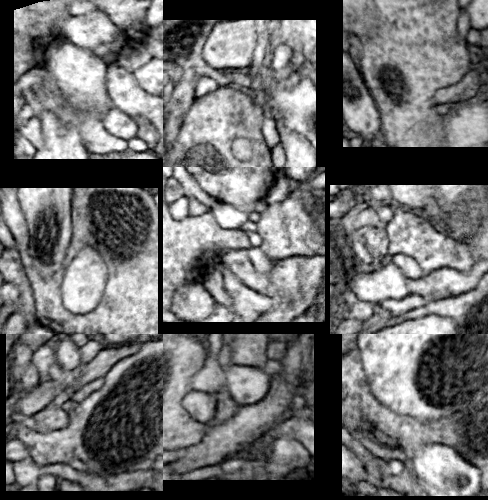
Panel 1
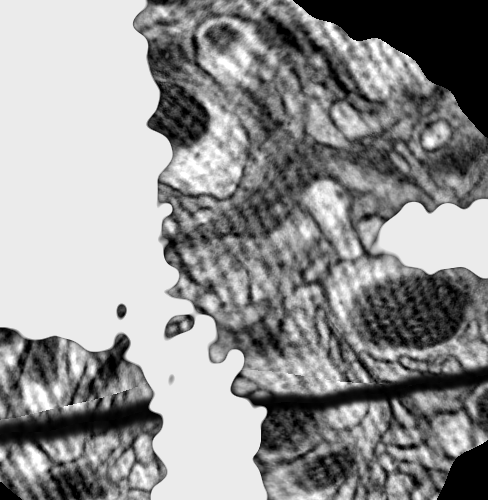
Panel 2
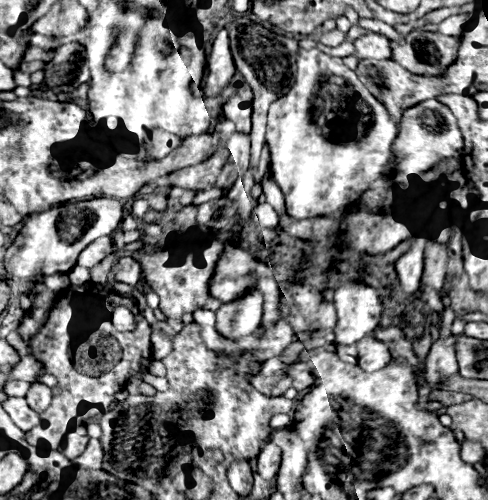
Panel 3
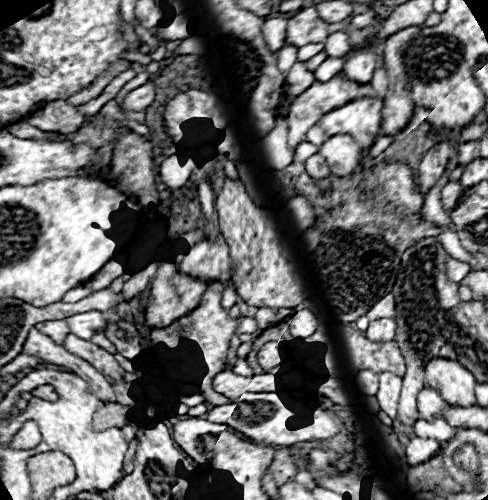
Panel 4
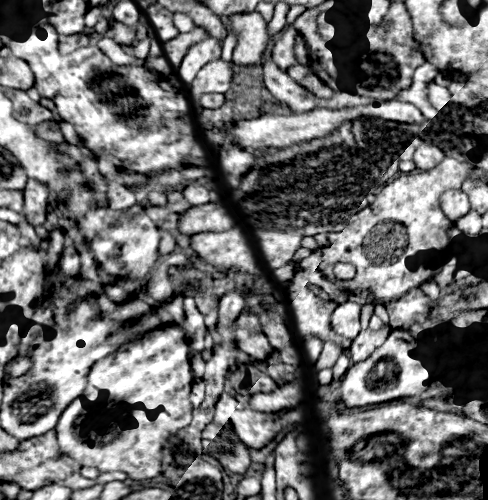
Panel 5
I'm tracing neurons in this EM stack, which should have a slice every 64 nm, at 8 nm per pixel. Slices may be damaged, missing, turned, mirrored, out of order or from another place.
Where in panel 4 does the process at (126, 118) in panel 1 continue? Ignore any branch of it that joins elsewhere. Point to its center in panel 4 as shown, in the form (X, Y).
(380, 329)

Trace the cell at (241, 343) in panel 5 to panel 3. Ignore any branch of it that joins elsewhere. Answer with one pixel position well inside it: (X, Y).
(237, 275)

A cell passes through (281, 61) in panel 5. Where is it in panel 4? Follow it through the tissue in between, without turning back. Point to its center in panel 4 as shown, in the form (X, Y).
(468, 152)

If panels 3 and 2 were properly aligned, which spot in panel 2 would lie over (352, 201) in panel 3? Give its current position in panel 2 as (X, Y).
(250, 147)

